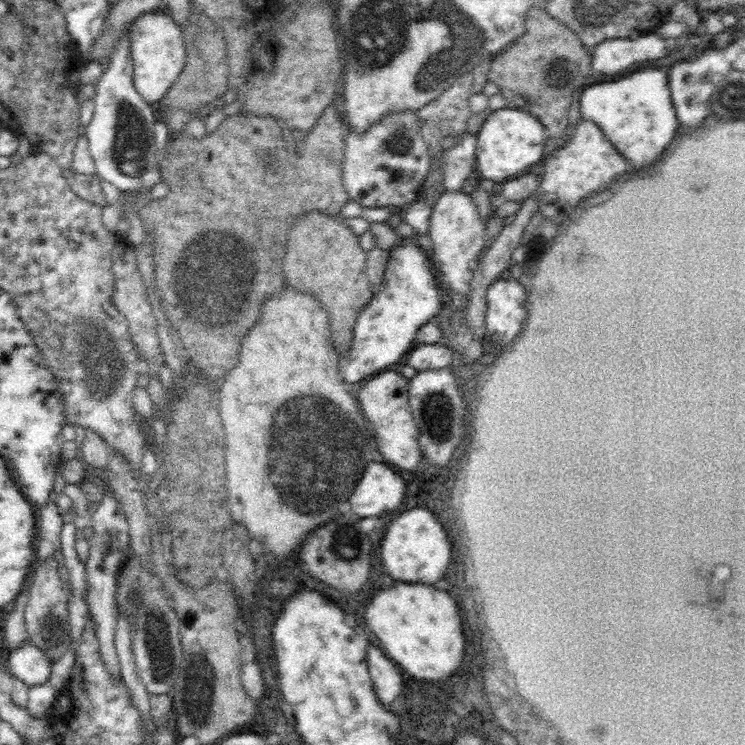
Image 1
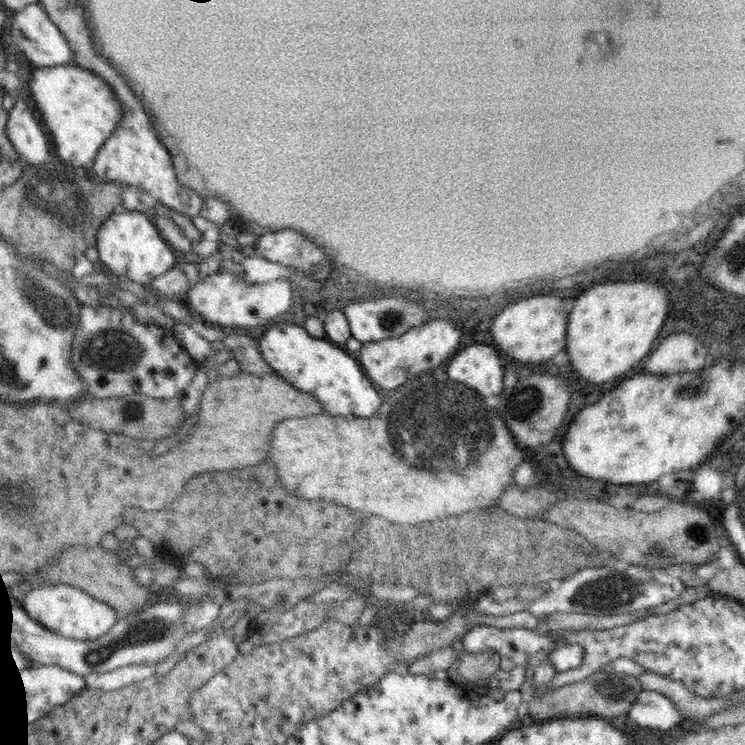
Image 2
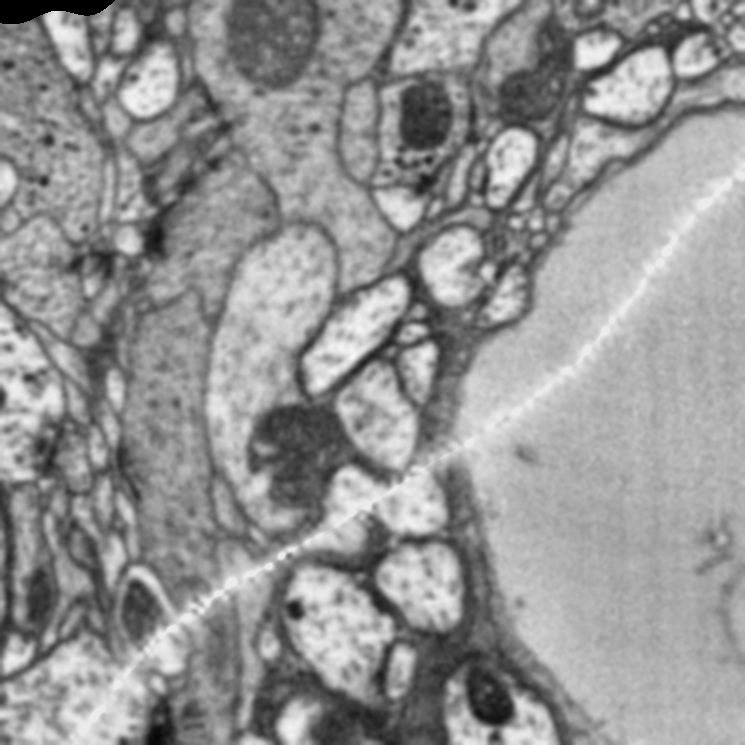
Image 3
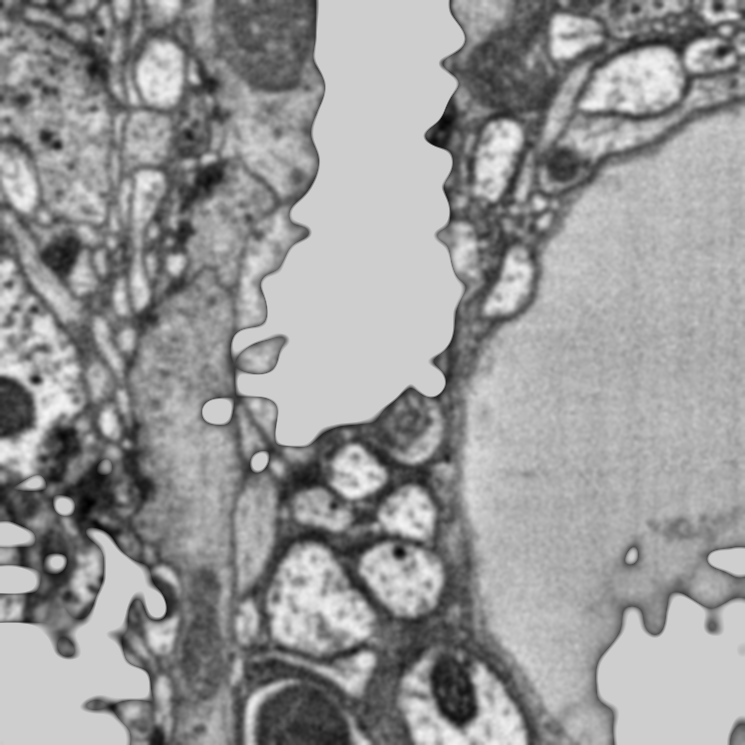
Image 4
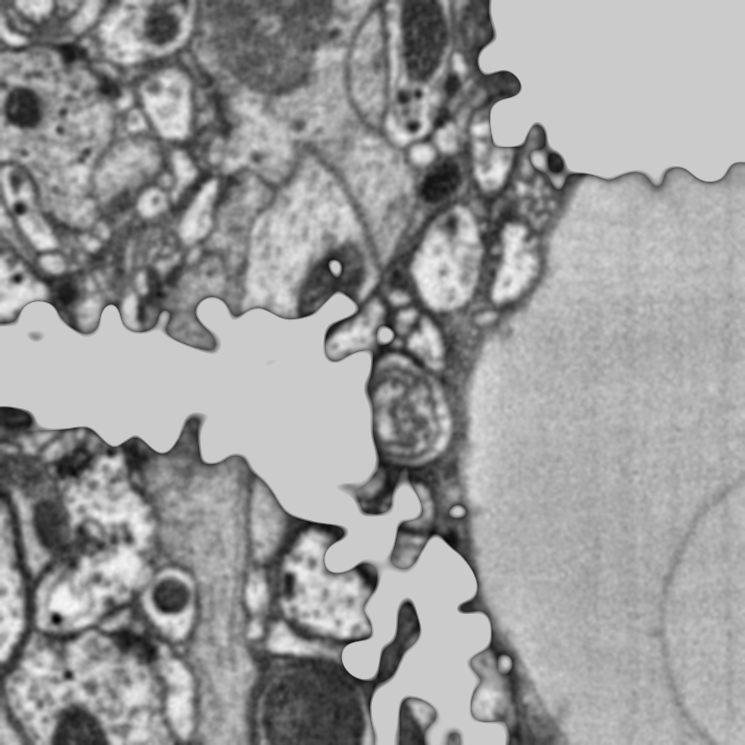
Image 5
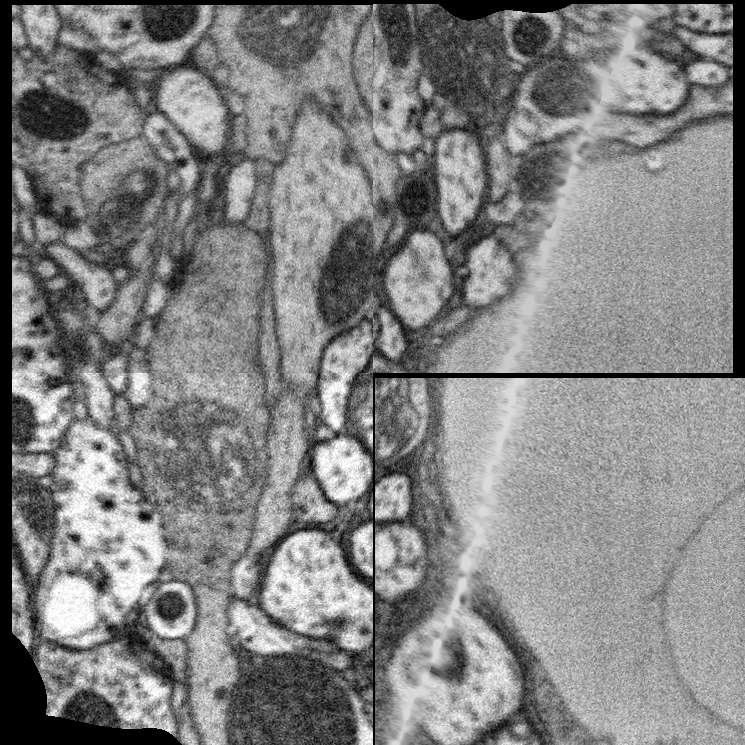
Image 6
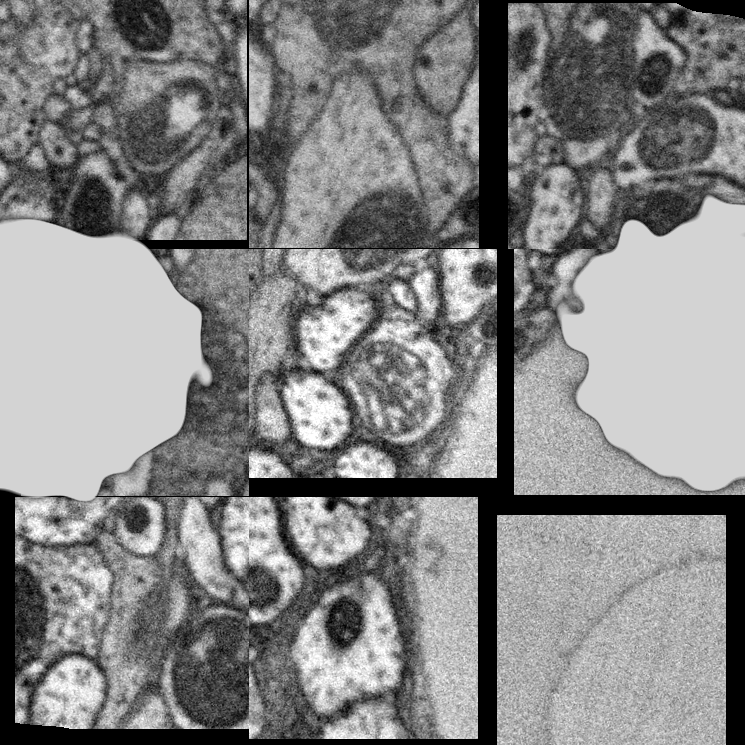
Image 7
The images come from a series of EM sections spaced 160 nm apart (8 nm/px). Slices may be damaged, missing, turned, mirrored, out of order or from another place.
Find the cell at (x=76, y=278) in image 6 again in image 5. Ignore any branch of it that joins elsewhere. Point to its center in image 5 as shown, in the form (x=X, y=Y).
(x=20, y=195)

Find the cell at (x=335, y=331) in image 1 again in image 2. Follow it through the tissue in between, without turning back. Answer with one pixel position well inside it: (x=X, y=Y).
(x=11, y=481)

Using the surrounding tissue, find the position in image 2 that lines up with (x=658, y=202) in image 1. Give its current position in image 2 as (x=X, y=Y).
(x=194, y=94)

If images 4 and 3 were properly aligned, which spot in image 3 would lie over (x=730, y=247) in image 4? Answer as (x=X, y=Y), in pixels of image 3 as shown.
(x=742, y=237)

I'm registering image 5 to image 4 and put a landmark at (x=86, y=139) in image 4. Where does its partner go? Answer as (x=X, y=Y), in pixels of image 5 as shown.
(x=82, y=150)

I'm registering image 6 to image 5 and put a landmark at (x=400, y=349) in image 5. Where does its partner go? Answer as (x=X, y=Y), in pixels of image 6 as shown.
(x=374, y=358)

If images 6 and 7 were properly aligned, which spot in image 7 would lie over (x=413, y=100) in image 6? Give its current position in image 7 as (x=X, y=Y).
(x=521, y=135)

